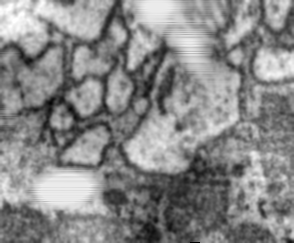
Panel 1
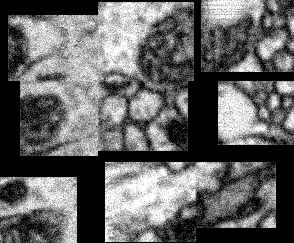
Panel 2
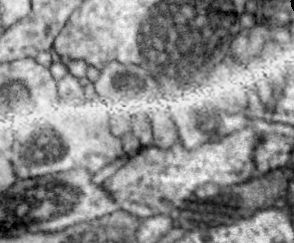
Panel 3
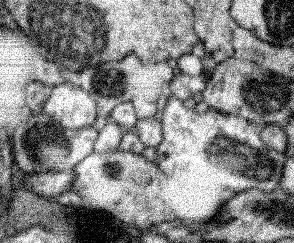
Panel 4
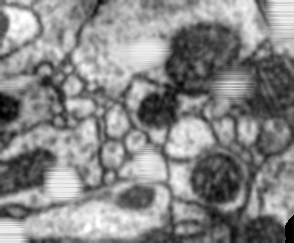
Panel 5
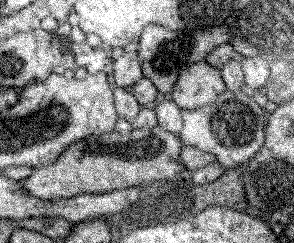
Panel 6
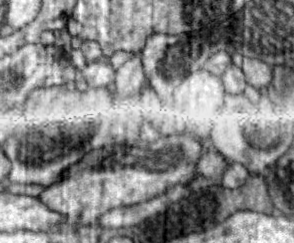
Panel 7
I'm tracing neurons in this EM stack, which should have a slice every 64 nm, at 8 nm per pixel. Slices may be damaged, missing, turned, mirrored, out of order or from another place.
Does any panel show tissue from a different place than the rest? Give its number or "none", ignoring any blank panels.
1

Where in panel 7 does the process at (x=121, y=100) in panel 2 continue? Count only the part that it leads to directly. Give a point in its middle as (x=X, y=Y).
(x=130, y=78)

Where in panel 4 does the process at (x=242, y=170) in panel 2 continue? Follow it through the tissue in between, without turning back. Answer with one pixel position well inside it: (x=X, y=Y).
(x=47, y=184)

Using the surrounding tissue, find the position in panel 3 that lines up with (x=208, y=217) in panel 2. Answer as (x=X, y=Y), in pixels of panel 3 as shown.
(x=249, y=207)

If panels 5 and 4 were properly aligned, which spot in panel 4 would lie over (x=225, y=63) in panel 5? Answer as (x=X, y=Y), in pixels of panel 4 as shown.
(x=44, y=30)

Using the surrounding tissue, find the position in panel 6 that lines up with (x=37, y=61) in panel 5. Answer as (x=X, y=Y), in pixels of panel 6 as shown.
(x=45, y=16)

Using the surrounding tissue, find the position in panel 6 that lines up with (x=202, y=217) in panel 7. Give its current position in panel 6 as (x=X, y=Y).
(x=170, y=211)

